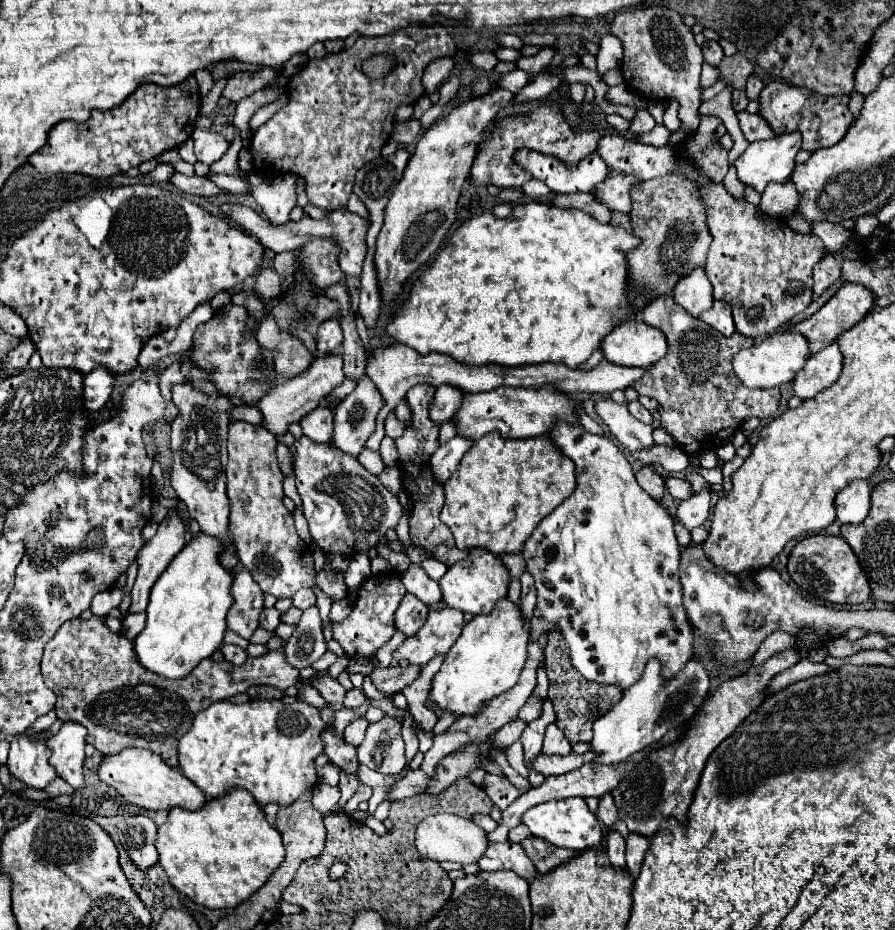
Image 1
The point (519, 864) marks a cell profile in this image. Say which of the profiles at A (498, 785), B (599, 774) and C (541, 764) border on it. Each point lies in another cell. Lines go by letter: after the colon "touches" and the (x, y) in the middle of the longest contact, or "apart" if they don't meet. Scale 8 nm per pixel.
A: apart
B: touches (498, 842)
C: apart

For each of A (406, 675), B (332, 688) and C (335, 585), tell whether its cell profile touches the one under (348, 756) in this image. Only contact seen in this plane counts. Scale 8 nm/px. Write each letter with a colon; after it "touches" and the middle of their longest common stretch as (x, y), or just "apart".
A: apart
B: apart
C: apart

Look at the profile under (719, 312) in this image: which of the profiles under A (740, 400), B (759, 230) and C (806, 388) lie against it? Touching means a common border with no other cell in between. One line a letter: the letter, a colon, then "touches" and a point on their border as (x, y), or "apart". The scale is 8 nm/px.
A: touches (715, 328)
B: touches (730, 309)
C: apart

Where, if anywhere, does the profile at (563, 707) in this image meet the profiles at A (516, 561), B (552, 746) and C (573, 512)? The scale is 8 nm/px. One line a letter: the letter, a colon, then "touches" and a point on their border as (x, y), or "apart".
A: apart
B: touches (563, 733)
C: touches (577, 669)

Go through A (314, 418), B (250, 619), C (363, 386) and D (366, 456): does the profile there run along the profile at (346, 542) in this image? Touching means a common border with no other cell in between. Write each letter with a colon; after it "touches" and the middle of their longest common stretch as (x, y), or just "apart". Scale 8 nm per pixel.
A: touches (315, 441)
B: apart
C: touches (343, 451)
D: touches (364, 467)

